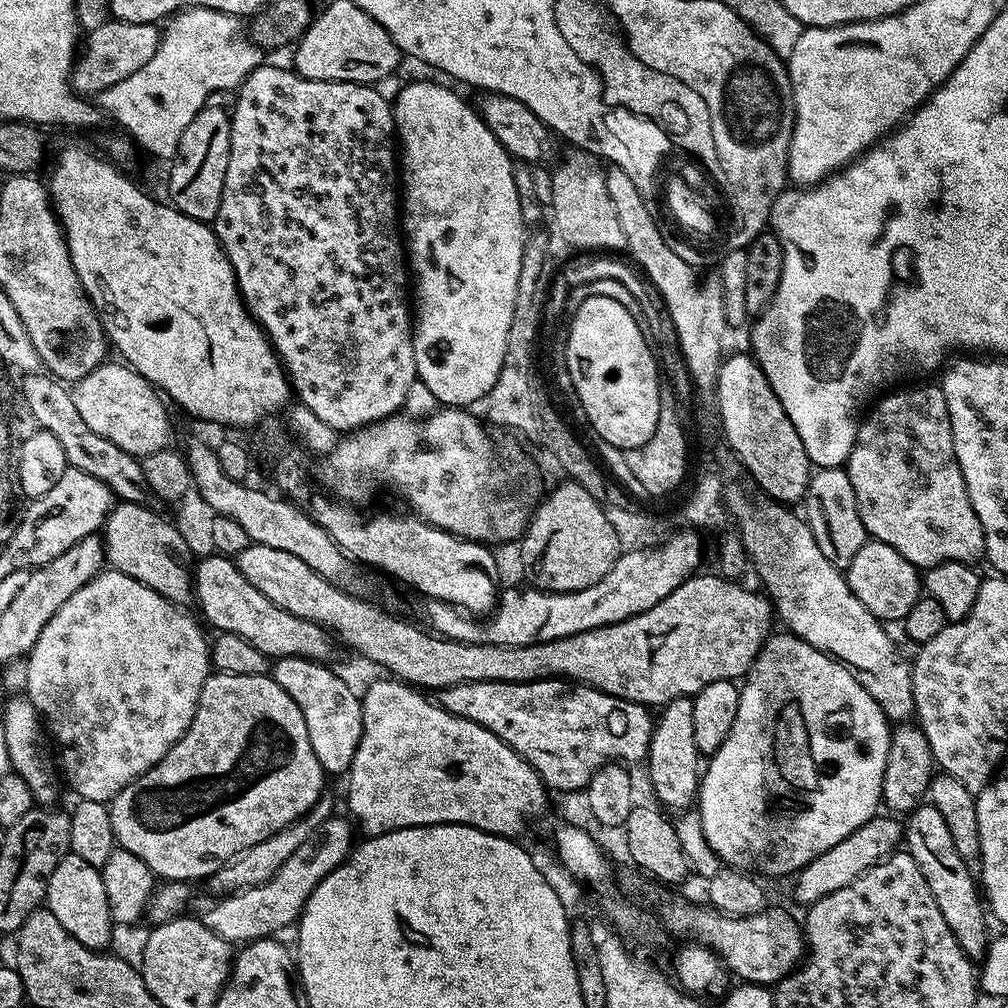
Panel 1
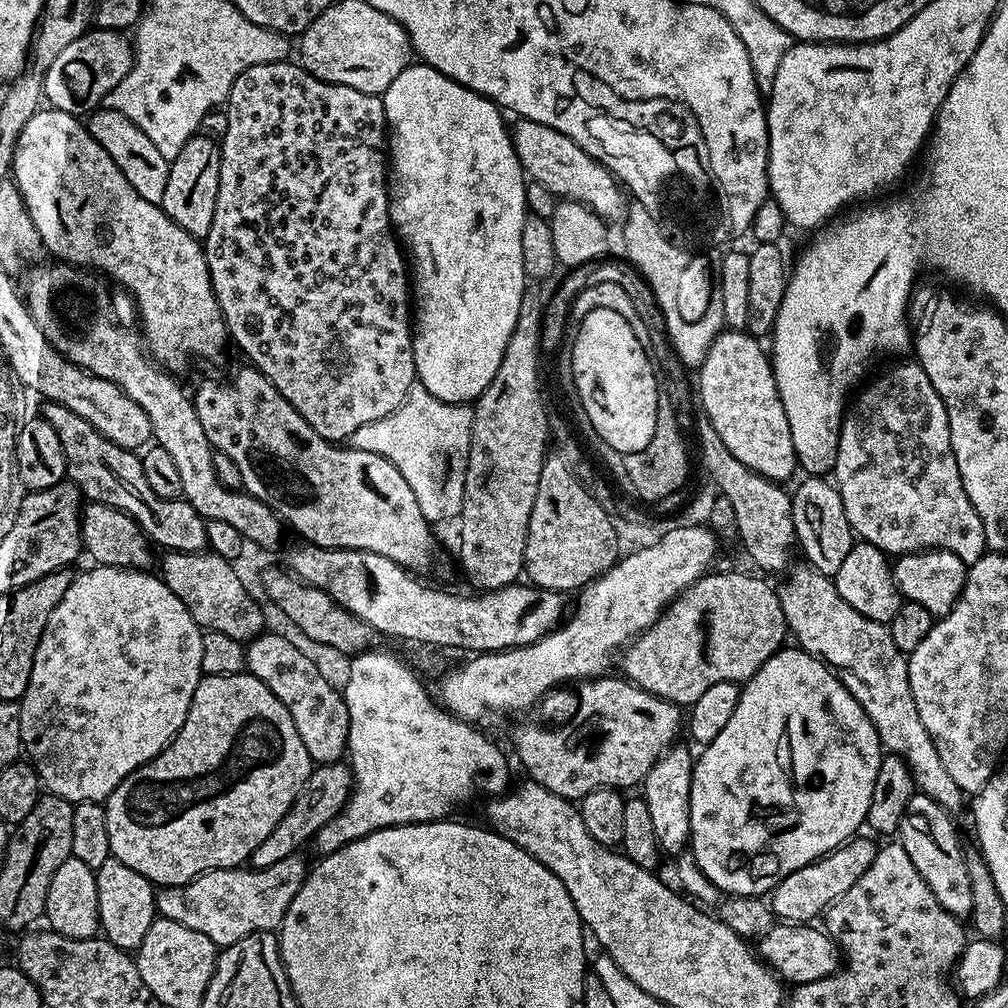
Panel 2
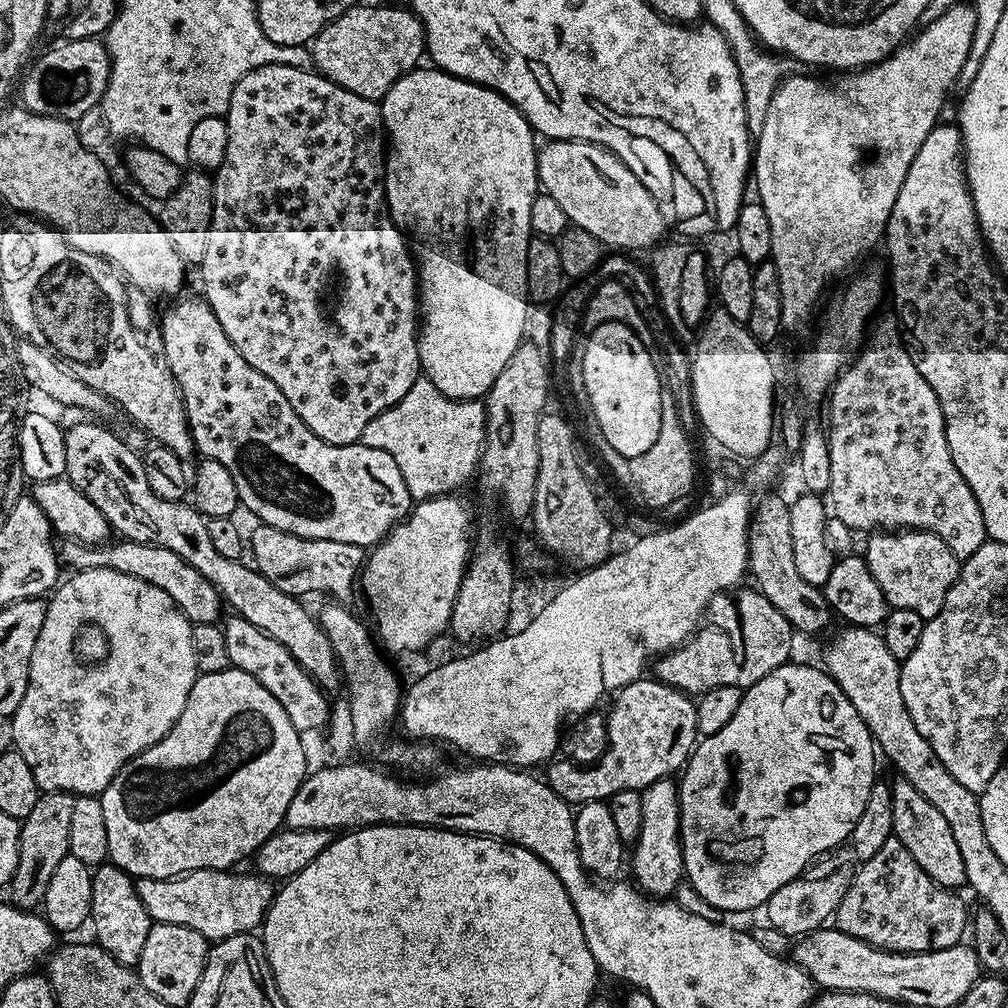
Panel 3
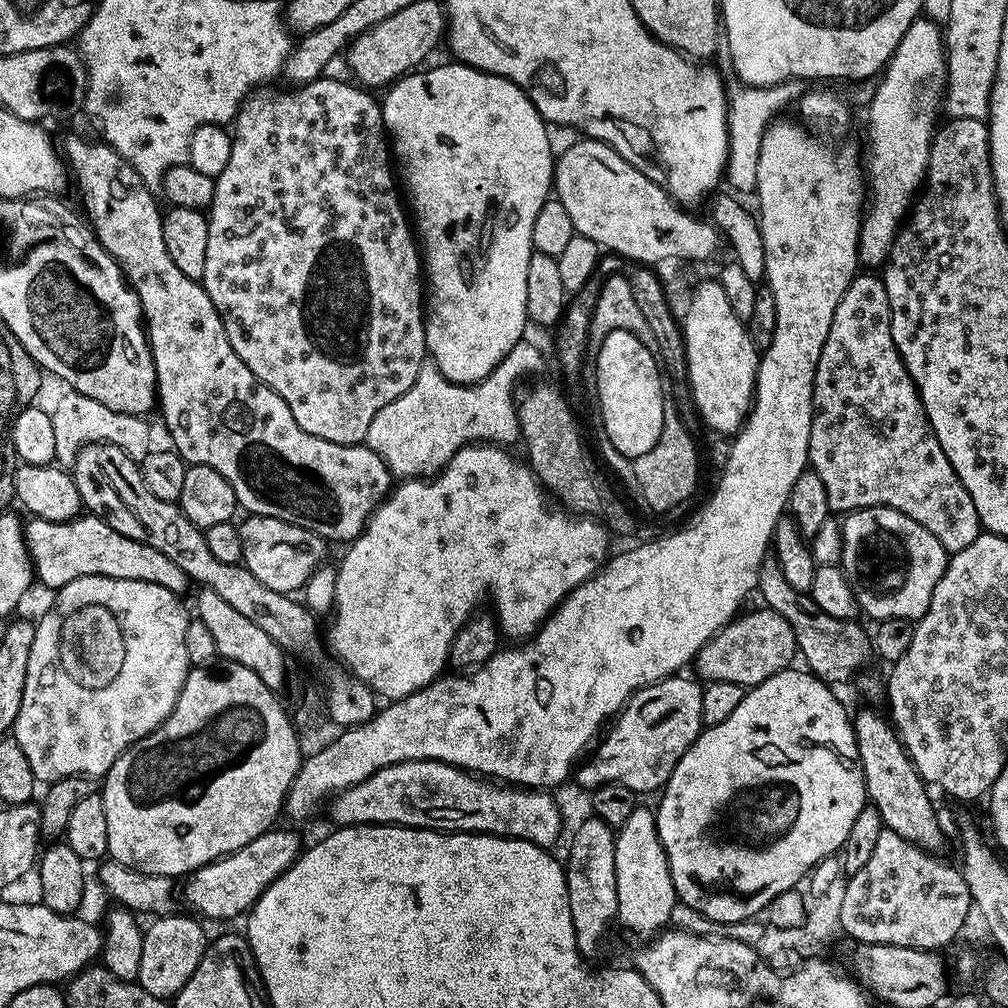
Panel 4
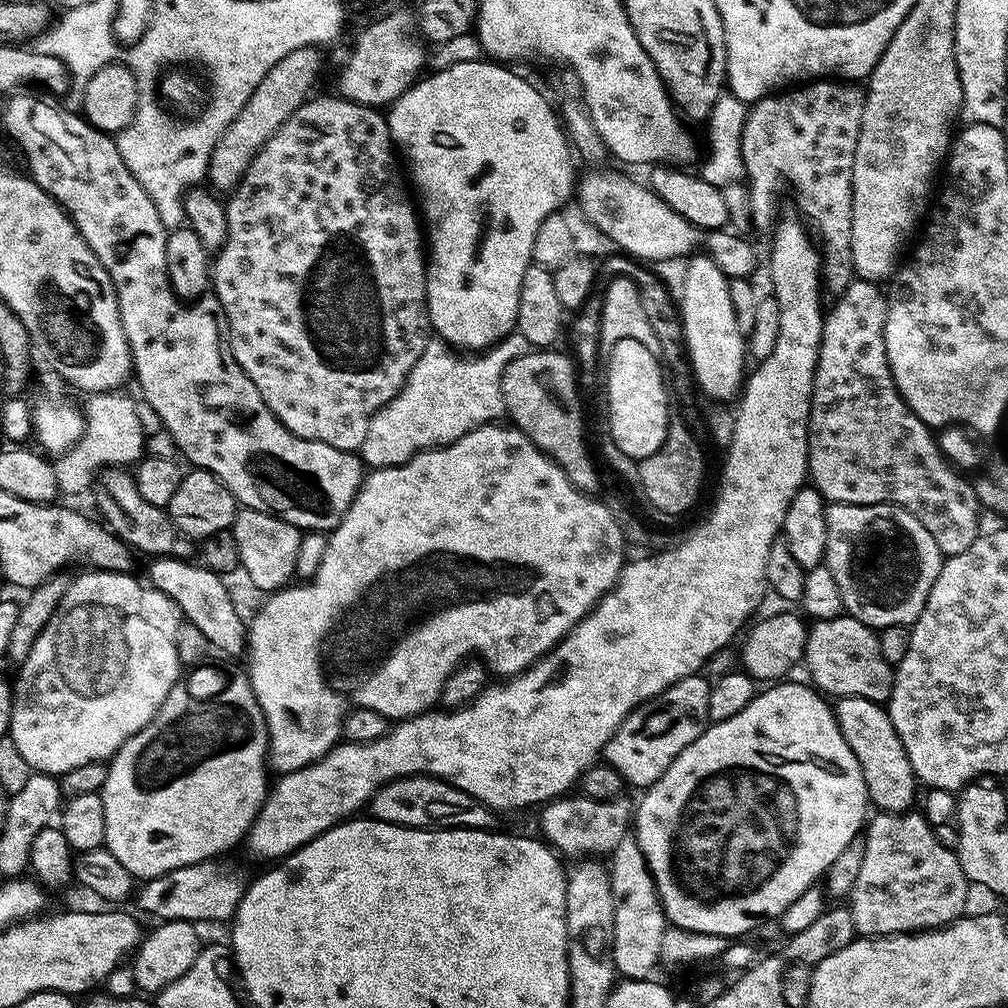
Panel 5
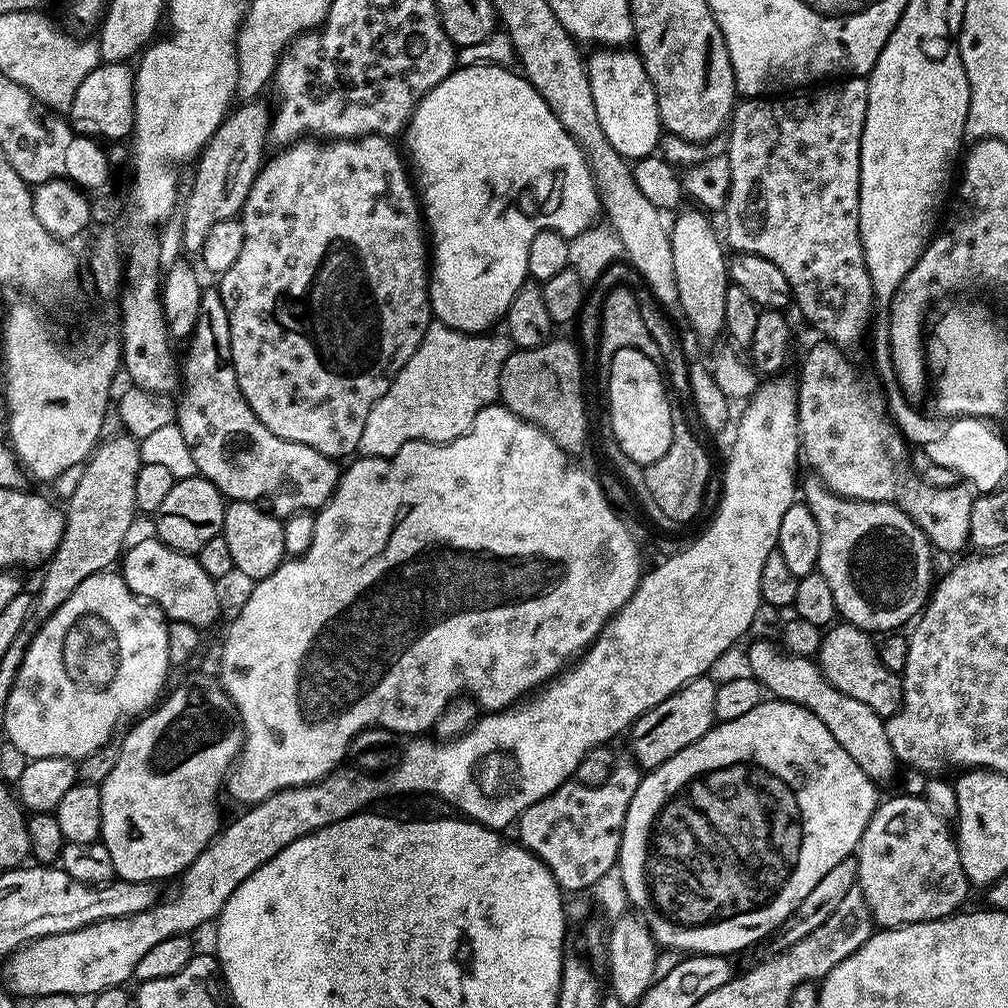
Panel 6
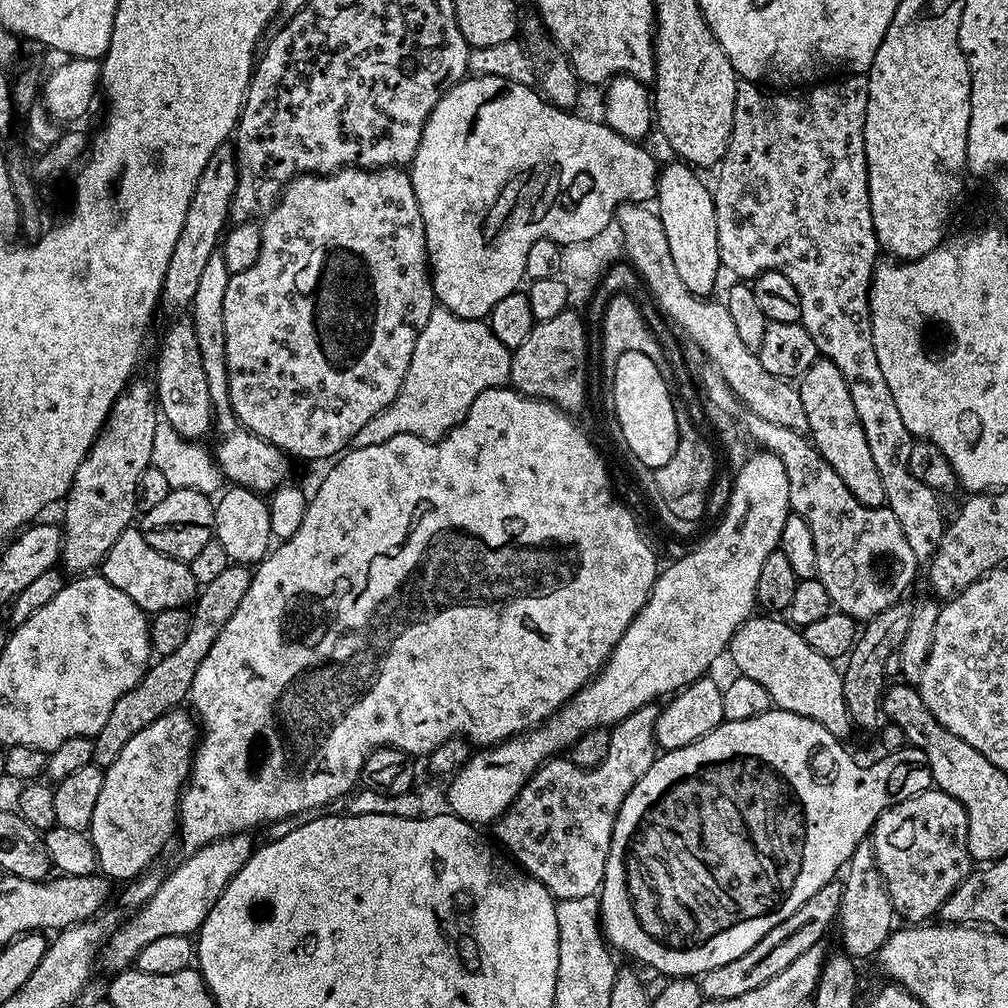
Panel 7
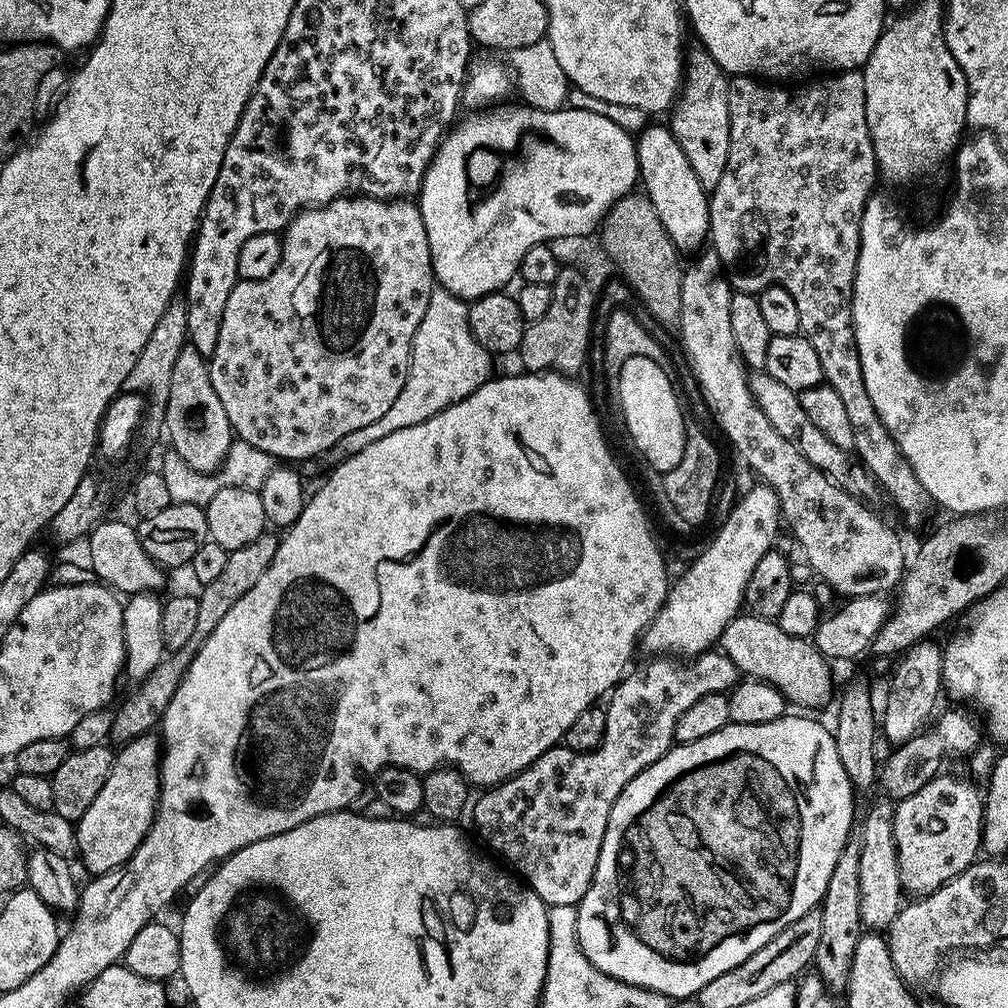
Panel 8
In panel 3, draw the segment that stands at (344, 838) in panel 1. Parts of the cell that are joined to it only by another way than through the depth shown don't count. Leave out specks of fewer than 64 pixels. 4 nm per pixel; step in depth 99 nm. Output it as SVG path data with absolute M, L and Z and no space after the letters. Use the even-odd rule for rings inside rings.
M203 868L170 878L139 877L136 880L138 898L157 924L186 926L198 930L205 940L215 942L243 932L255 933L264 923L264 915L272 904L273 881L266 876L243 876L240 870Z

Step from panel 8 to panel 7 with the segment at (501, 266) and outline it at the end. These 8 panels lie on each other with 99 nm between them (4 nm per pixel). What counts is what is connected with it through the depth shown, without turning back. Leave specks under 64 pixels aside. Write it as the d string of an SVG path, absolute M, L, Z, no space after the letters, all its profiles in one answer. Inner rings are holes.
M469 75L467 78L455 84L453 88L445 92L442 99L434 106L434 110L428 115L426 126L422 130L422 142L418 142L418 150L416 157L410 165L410 175L412 177L412 185L414 186L414 194L418 198L418 210L422 214L422 222L424 223L424 233L426 234L426 246L428 247L428 267L432 278L432 295L438 301L439 307L449 308L454 314L458 314L462 318L470 318L471 320L484 320L492 313L494 306L498 302L502 302L502 298L506 298L506 294L517 291L521 287L520 280L525 279L524 271L526 270L526 254L530 250L530 246L534 246L534 242L539 240L552 240L561 246L573 244L574 242L582 242L586 238L594 238L594 234L599 234L602 230L606 230L606 226L613 223L616 208L625 202L648 202L656 195L656 185L658 183L658 163L654 158L650 158L646 154L643 143L635 140L627 140L622 138L622 134L618 134L609 124L601 122L599 119L587 120L584 116L575 116L577 113L572 110L556 108L553 104L548 103L543 95L535 87L526 84L516 84L514 81L496 76Z

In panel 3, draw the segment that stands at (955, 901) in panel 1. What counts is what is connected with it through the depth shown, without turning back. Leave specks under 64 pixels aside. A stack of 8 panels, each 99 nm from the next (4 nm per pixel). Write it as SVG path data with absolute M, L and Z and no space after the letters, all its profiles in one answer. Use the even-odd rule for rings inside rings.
M896 778L896 781L891 781L890 787L895 839L900 840L906 850L910 850L914 862L918 862L918 866L922 866L922 870L926 870L926 874L930 874L938 886L949 890L963 889L966 884L966 866L962 866L962 854L954 843L954 834L950 834L946 818L942 818L942 814L938 814L938 810L934 810L934 806L930 806L930 802L926 802L926 798L922 798L922 794L910 786L910 782Z

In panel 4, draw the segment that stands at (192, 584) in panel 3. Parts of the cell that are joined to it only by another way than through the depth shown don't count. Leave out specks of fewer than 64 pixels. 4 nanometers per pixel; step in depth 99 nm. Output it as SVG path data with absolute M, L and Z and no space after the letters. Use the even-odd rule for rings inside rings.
M81 514L74 520L50 522L49 520L29 519L23 525L24 541L28 547L28 556L32 560L32 570L37 581L40 580L51 590L65 588L70 582L87 576L101 576L102 578L118 578L126 582L154 582L154 586L166 586L166 590L177 594L184 594L190 587L188 576L172 559L166 558L162 550L154 550L154 546L146 546L146 542L138 542L134 538L126 538L114 530L102 518L91 514Z

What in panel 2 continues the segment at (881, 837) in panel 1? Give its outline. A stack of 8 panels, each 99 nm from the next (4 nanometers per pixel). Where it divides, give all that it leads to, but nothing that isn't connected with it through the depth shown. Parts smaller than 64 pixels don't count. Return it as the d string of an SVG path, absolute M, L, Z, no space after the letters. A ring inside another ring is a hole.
M864 834L857 835L828 855L802 866L802 870L794 870L794 874L782 878L782 882L778 882L770 893L773 917L790 924L815 921L816 915L817 919L828 905L842 898L842 894L846 894L846 890L850 890L850 886L854 886L854 882L858 882L866 870L870 870L870 862L874 862L878 851L877 841L872 840L867 840Z

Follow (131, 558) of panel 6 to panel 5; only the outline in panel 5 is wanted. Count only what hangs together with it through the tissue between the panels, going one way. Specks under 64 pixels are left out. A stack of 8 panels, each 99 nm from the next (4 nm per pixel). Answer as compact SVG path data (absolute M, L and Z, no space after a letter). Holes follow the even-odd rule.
M162 556L151 561L147 579L151 587L157 588L166 598L170 598L180 607L181 617L187 623L198 626L206 634L209 645L228 656L243 657L248 642L246 620L240 617L232 596L228 593L225 581L217 572L211 572L199 562L191 559L179 560L173 556Z

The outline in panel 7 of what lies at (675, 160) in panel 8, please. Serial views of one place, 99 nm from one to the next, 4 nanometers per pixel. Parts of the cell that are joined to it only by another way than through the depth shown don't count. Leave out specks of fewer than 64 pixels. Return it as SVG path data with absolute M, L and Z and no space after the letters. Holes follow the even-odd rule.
M684 162L665 163L658 172L658 183L654 197L654 208L662 222L662 230L666 230L666 243L670 245L670 258L674 258L674 266L682 278L686 290L695 296L705 298L713 294L712 287L716 284L716 275L722 272L720 255L718 254L718 222L712 201L713 189L700 181L701 173L695 167Z

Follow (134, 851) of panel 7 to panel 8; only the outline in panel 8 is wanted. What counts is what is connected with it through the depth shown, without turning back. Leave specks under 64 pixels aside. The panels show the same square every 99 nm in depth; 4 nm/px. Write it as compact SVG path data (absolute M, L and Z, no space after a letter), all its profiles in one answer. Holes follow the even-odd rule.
M145 734L123 745L115 753L112 769L98 790L98 798L90 802L90 810L75 821L78 860L93 877L120 868L134 854L156 816L156 800L160 797L160 757L162 744L155 735Z

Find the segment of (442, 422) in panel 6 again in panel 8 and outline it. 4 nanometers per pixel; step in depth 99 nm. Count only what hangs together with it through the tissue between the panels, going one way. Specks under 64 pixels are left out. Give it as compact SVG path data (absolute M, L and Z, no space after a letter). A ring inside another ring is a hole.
M433 287L422 326L418 326L418 334L414 334L412 357L402 394L398 394L394 406L390 406L378 422L370 422L370 426L362 426L362 430L354 430L354 434L338 438L338 442L334 442L327 452L327 459L339 462L350 458L358 454L358 450L366 450L370 442L378 442L378 438L386 438L386 434L394 434L394 430L418 426L418 422L426 422L426 418L434 418L434 414L462 402L493 375L492 360L493 357L477 342L470 330L468 304L445 288Z

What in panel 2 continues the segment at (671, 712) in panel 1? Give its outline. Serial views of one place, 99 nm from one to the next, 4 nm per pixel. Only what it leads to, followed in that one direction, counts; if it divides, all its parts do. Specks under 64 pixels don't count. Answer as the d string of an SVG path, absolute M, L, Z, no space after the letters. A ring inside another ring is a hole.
M673 746L654 762L650 774L646 774L642 785L642 799L650 810L650 823L654 826L654 838L661 853L679 854L689 847L690 830L690 786L692 785L693 753L681 746Z

